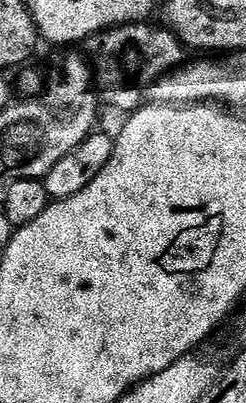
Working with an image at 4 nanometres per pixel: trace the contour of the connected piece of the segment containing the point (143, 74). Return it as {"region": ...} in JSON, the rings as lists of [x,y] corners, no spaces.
{"region":[[[147,21],[125,23],[122,27],[92,35],[85,43],[86,54],[93,57],[93,75],[98,86],[100,83],[108,91],[108,101],[122,113],[137,111],[144,106],[151,86],[170,71],[184,66],[189,59],[188,48],[168,27],[150,27],[149,24]]]}

